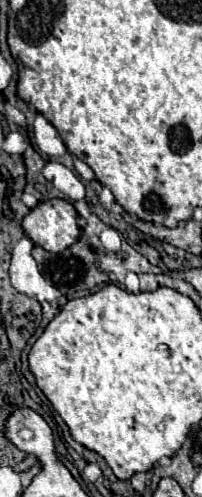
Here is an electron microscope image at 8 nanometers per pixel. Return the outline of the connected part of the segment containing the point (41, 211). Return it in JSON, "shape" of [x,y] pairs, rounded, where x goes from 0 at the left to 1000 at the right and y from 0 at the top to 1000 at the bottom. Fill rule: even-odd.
{"shape":[[[317,400],[188,408],[109,445],[129,473],[228,505],[317,505],[396,481],[386,429]]]}

